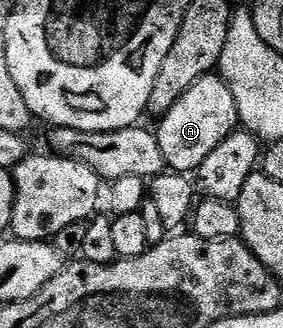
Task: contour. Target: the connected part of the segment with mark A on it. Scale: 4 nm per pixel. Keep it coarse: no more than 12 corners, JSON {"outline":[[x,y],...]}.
{"outline":[[196,79],[159,120],[167,168],[191,174],[235,132],[236,99]]}

